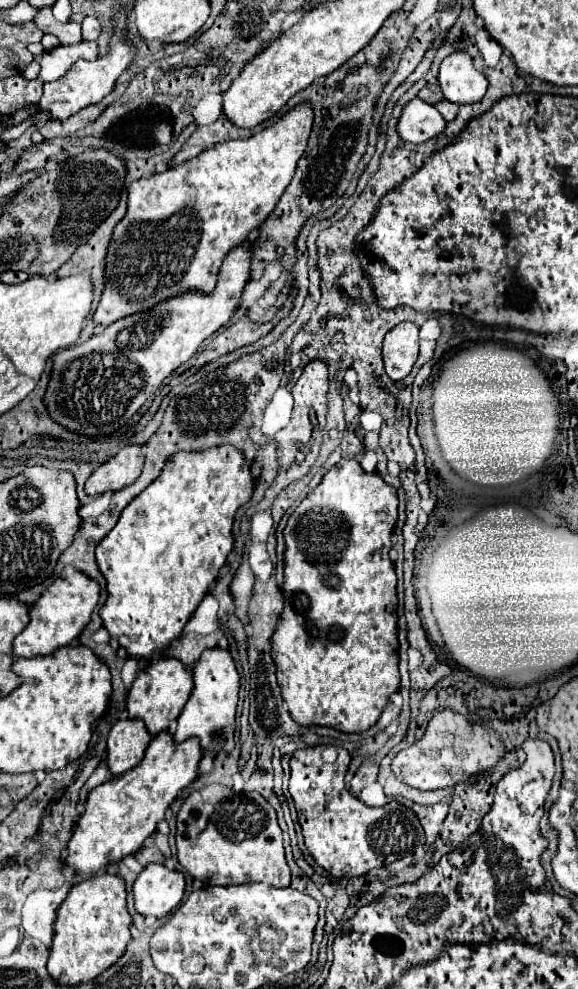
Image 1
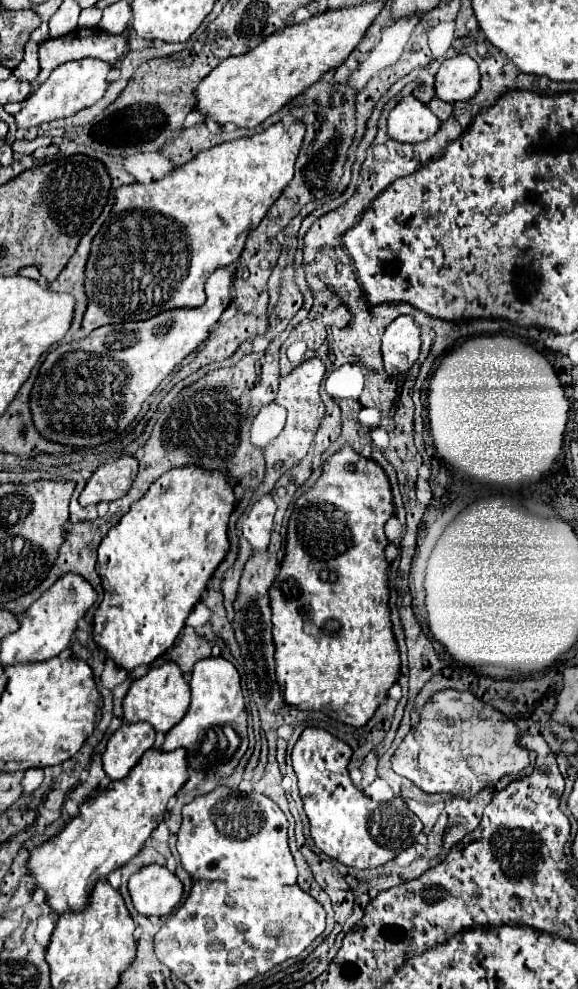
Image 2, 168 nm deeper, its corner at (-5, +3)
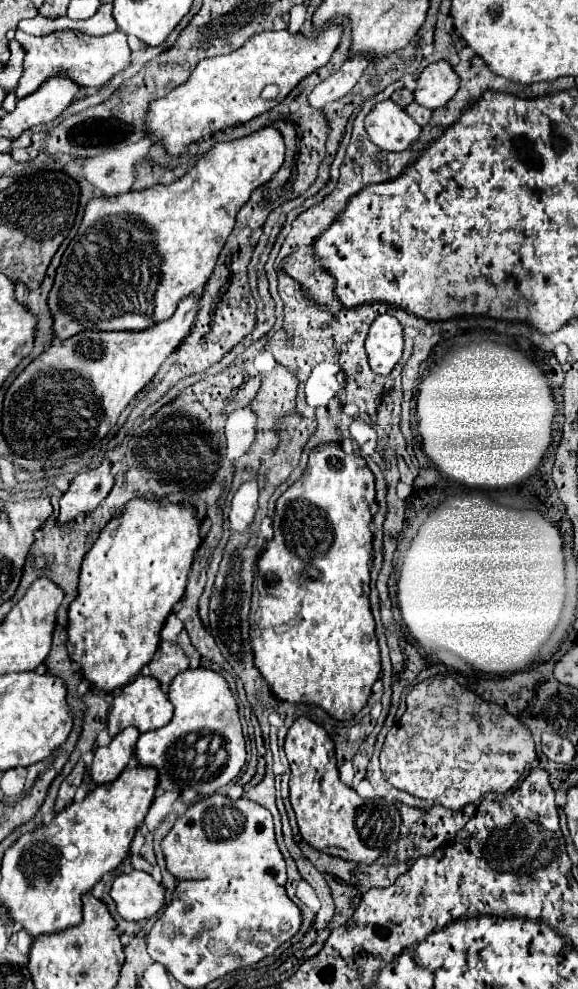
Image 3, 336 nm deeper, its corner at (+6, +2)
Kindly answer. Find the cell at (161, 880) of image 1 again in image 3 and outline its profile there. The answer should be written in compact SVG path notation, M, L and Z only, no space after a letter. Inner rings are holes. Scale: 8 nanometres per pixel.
M141 870L119 874L109 894L115 900L121 918L135 922L155 916L165 904L165 886Z

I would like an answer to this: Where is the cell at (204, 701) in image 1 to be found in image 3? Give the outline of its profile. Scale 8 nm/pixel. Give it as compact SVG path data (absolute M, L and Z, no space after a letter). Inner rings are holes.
M187 668L185 672L177 674L175 680L169 686L169 700L175 706L173 720L159 728L151 730L139 736L135 754L139 758L139 764L143 766L153 766L159 770L159 786L163 790L195 790L197 794L213 794L217 788L229 784L245 764L245 740L241 732L241 722L239 722L239 712L235 698L225 682L225 678L209 668Z

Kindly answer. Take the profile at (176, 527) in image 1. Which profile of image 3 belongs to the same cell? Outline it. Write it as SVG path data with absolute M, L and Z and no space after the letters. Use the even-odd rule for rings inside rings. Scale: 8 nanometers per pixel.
M133 498L129 504L125 504L123 512L113 518L99 534L97 542L93 544L93 548L85 554L83 558L83 564L81 564L81 576L79 576L79 596L75 602L71 602L69 606L69 638L67 638L67 650L69 650L69 656L73 662L81 664L81 672L83 676L95 686L95 688L101 688L105 692L115 692L117 688L121 688L123 684L129 682L131 676L139 674L141 668L145 664L149 664L149 660L153 658L155 650L157 650L157 644L161 642L161 628L167 620L167 616L171 614L173 606L181 600L181 596L185 594L185 584L187 584L187 576L189 576L189 570L191 570L191 564L193 564L193 558L195 558L195 552L199 550L201 546L201 518L197 514L197 510L193 506L181 506L181 504L167 504L165 500L161 498Z

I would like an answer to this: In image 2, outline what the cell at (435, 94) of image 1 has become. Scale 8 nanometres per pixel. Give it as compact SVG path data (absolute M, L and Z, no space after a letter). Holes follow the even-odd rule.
M418 85L414 91L412 91L412 95L418 99L418 101L422 101L422 103L430 103L430 99L434 97L434 87L430 87L430 85Z

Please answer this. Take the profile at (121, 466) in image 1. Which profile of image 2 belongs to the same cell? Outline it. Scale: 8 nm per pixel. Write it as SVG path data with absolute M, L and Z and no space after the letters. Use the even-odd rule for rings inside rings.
M126 455L98 467L88 479L84 491L80 493L78 503L82 507L88 507L100 501L116 501L124 497L136 477L136 471L138 471L138 461Z

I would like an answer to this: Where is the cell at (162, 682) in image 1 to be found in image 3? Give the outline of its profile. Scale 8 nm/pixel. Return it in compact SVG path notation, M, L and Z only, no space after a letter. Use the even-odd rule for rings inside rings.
M137 676L133 682L125 684L121 690L115 692L113 706L107 716L107 730L109 736L119 734L127 726L137 726L141 732L163 728L167 722L171 722L173 706L167 698L167 694L161 690L161 684L153 676Z

